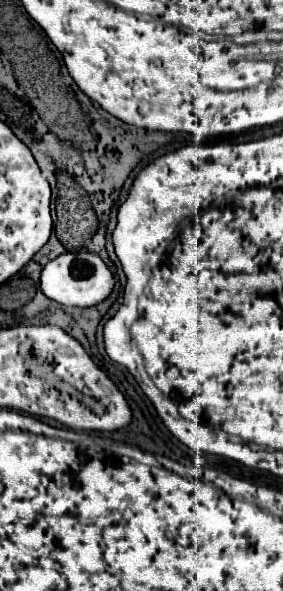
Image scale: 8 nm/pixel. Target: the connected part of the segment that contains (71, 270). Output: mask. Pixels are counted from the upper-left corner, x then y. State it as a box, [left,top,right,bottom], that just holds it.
[39,251,115,307]

